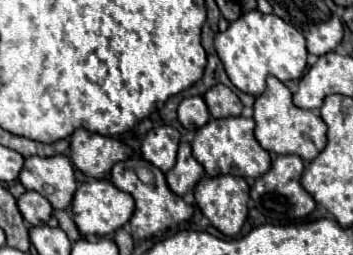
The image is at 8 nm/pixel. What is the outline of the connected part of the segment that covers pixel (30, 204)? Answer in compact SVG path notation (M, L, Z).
M24 192L18 198L18 208L30 226L46 224L52 216L52 206L40 192Z

